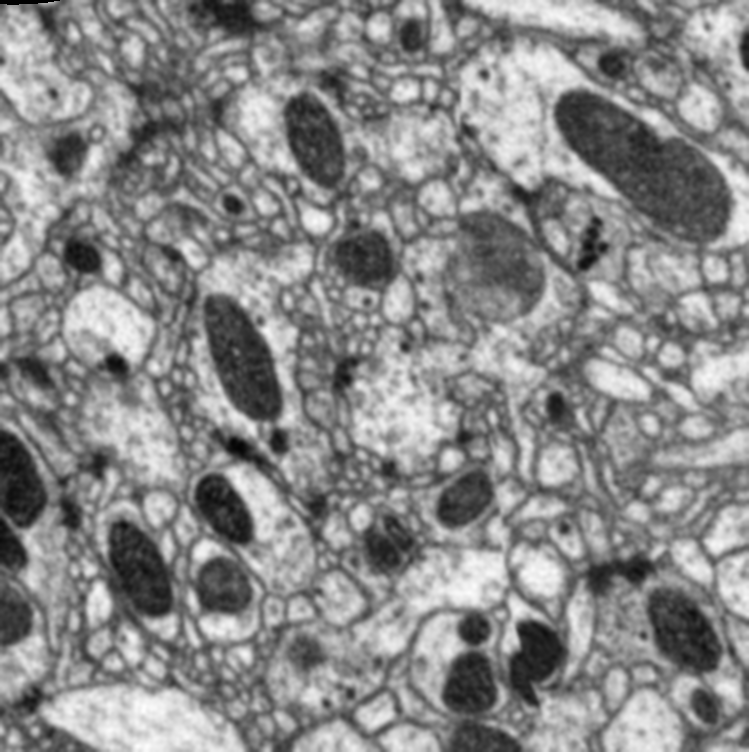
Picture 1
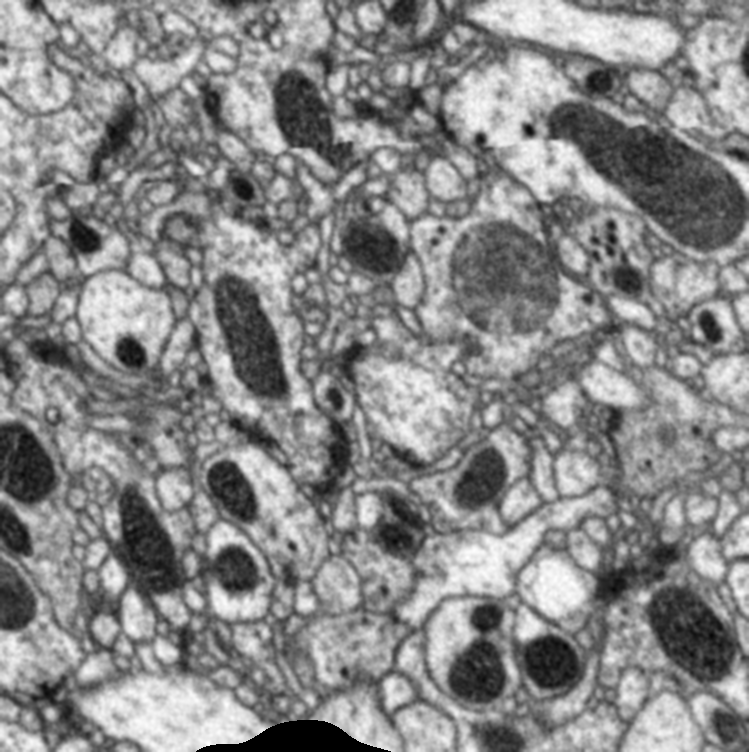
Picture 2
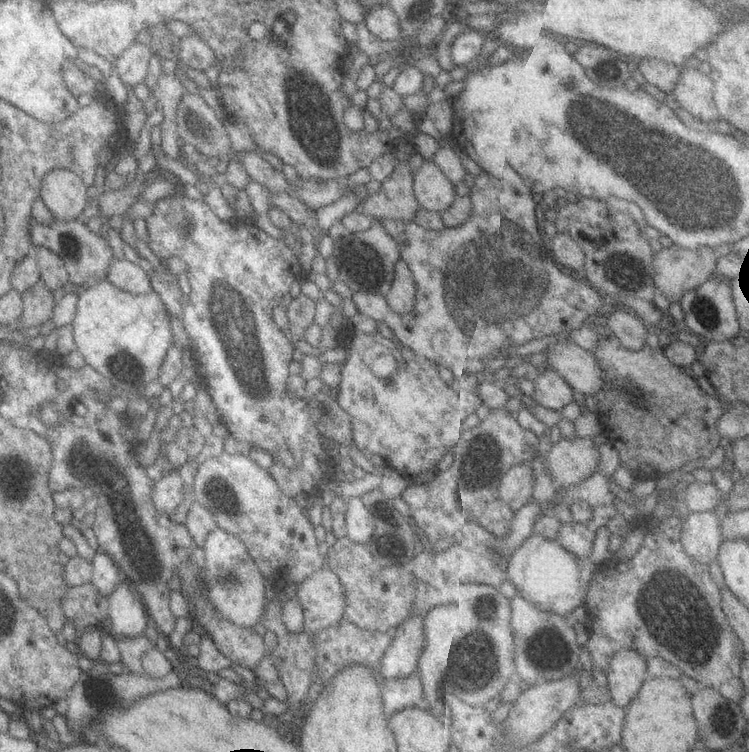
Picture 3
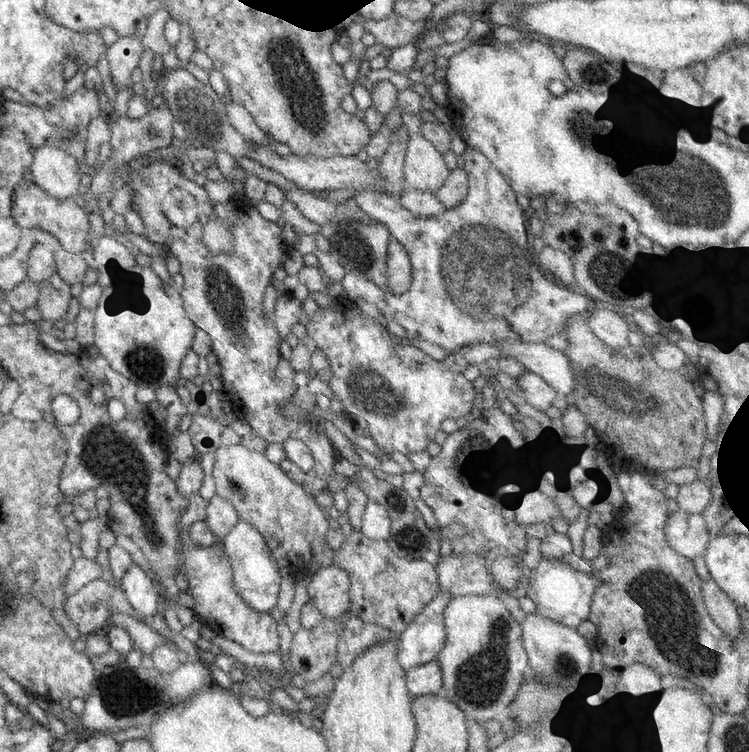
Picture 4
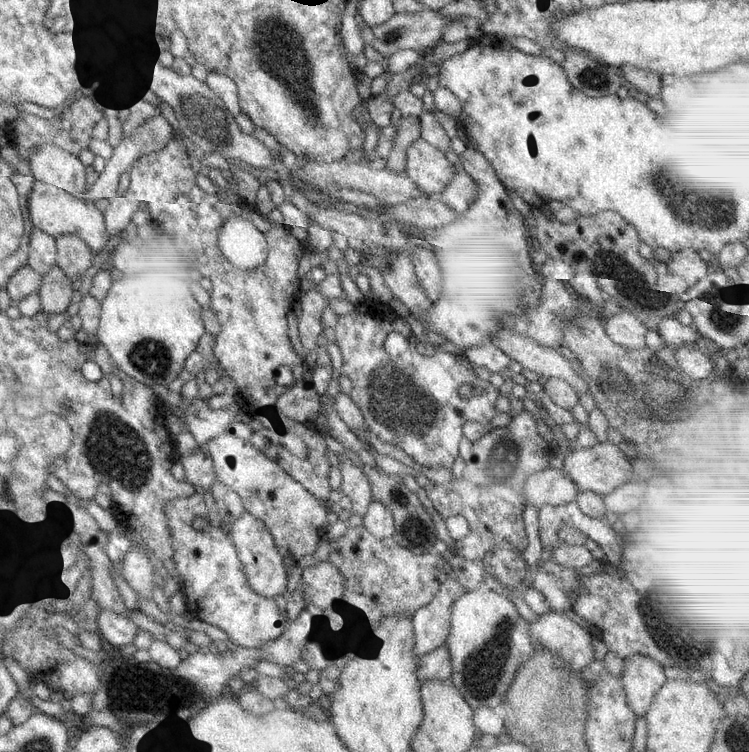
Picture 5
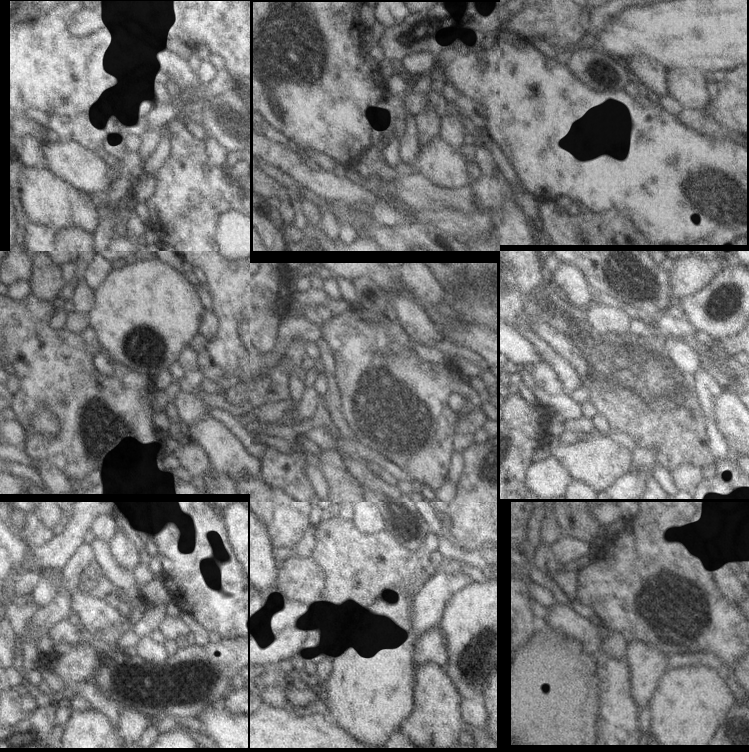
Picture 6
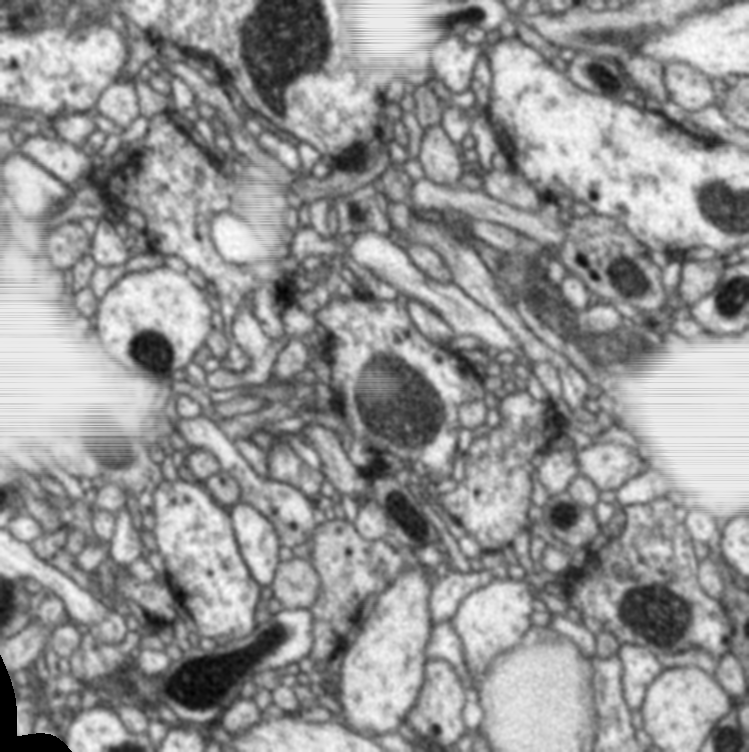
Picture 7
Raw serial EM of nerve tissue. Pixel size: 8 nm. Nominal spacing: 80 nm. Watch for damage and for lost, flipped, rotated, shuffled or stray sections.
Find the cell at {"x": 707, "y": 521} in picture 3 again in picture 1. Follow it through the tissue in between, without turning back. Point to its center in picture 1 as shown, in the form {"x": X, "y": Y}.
{"x": 685, "y": 556}

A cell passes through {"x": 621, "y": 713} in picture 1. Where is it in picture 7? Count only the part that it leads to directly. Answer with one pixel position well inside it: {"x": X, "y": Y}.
{"x": 679, "y": 708}

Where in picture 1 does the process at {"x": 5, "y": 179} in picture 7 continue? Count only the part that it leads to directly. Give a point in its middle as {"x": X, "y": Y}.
{"x": 87, "y": 260}

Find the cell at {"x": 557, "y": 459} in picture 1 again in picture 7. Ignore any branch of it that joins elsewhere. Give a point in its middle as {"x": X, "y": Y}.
{"x": 609, "y": 466}

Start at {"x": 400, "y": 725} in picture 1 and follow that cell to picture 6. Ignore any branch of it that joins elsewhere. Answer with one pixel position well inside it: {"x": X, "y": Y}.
{"x": 435, "y": 724}

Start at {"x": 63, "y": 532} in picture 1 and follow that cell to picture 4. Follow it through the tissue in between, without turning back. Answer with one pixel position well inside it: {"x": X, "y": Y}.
{"x": 29, "y": 456}

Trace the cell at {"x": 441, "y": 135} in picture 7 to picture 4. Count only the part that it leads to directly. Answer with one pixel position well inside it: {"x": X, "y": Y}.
{"x": 423, "y": 167}

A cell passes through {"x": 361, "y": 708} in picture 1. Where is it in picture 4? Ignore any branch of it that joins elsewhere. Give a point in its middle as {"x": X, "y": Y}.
{"x": 426, "y": 680}

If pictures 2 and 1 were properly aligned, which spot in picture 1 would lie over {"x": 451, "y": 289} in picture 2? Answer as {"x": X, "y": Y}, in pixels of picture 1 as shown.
{"x": 443, "y": 302}

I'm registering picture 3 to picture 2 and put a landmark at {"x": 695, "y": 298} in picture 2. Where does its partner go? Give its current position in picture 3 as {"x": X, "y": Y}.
{"x": 687, "y": 288}

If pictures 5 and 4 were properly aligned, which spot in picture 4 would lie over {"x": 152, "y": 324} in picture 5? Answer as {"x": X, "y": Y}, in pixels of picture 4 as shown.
{"x": 153, "y": 329}

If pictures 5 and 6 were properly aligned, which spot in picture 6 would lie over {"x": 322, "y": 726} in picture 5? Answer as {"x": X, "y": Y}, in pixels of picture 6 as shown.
{"x": 309, "y": 720}

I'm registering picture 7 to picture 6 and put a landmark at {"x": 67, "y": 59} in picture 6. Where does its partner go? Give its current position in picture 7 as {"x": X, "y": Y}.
{"x": 57, "y": 59}

